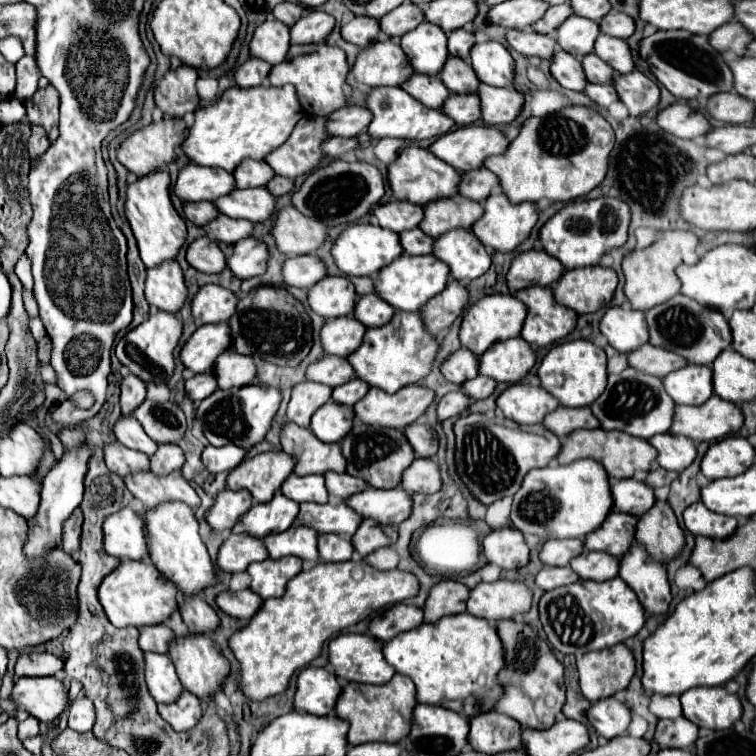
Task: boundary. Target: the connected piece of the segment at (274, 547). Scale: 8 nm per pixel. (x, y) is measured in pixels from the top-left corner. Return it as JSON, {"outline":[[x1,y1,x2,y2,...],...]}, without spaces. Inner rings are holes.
{"outline":[[292,526,286,532,270,534,262,542,268,550,268,558,278,560,282,556,298,556,306,560,318,560,318,548,316,548,318,532,306,528,306,526]]}

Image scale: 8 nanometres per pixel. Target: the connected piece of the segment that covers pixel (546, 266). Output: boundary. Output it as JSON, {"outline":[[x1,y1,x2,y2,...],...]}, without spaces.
{"outline":[[528,250,518,254,506,274,510,292,518,292,528,286,550,286,564,272,564,266,542,250]]}

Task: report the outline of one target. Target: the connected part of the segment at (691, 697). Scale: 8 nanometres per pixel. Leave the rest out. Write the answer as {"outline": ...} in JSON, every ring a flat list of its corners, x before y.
{"outline":[[694,688,680,696,684,716,700,728,708,730,726,730,742,716,742,704,736,694,728,694,724,688]]}

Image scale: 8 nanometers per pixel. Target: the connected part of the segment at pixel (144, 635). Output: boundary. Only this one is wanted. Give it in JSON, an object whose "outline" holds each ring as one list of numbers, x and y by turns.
{"outline":[[154,624,154,626,146,626,140,628,140,648,144,652,160,652,166,654,168,652,168,642,174,638,174,632,164,626,164,624]]}

